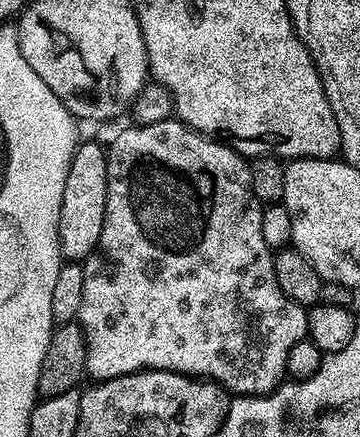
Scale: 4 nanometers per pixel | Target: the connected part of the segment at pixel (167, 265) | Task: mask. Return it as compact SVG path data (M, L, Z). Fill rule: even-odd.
M176 117L155 125L129 125L126 131L114 137L113 144L108 144L107 154L107 209L103 217L103 233L99 233L96 249L83 263L83 301L77 314L81 332L85 334L86 376L93 381L104 381L136 371L174 371L215 382L237 397L270 395L286 378L287 357L292 347L309 334L309 316L306 308L291 301L291 297L279 289L279 281L275 281L274 252L267 241L263 241L263 204L251 189L246 156L224 141L192 131Z

